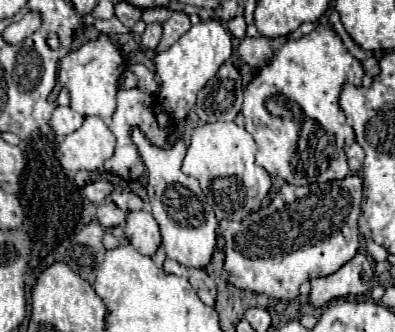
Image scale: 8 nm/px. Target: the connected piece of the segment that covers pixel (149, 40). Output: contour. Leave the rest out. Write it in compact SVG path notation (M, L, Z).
M148 24L142 38L140 38L140 46L154 50L156 44L160 42L160 38L162 38L162 24Z

